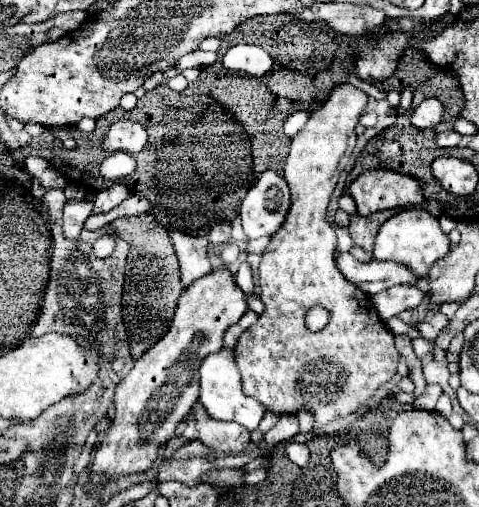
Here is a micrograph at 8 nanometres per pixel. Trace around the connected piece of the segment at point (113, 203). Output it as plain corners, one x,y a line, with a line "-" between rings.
115,181
111,187
107,187
107,189
103,189
103,191
97,193
93,213
107,213
113,207
117,207
119,203
123,203
129,195
133,195
133,189
129,189
121,181

